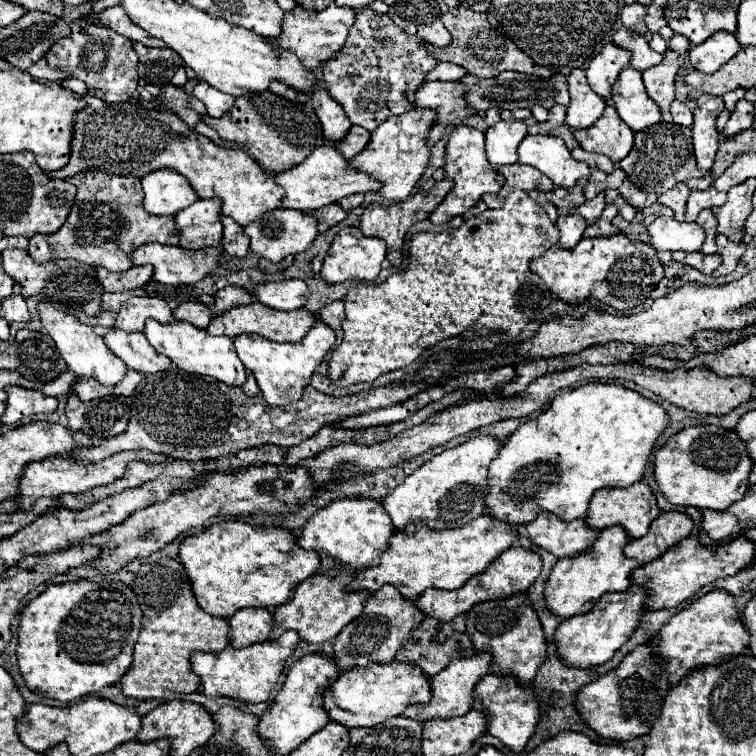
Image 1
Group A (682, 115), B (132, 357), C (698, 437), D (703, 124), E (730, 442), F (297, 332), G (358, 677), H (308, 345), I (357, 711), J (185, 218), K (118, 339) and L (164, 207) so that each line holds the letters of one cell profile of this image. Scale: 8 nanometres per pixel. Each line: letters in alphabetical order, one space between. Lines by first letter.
A
B K
C E
D
F
G I
H
J
L

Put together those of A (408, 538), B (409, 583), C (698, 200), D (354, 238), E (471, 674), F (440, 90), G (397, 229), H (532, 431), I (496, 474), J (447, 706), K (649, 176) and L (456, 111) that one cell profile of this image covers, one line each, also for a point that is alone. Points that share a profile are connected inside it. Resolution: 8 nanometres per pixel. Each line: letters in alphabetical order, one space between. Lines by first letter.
A B
C
D
E J
F L
G
H I
K

